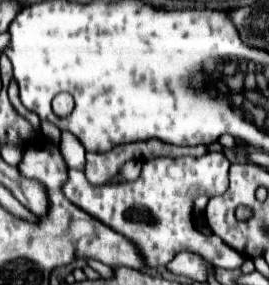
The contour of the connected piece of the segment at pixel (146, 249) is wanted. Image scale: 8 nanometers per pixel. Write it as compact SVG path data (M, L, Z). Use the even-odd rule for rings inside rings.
M207 152L201 158L155 158L143 162L143 170L137 180L105 186L93 186L85 178L85 172L69 168L61 190L75 206L133 240L139 246L147 268L167 266L181 250L197 252L219 268L239 268L245 262L241 252L227 246L218 236L205 236L195 230L191 222L193 200L199 194L217 196L225 192L229 166L231 164L223 152Z

